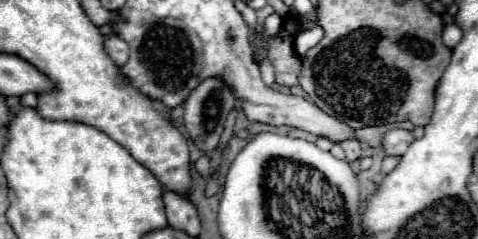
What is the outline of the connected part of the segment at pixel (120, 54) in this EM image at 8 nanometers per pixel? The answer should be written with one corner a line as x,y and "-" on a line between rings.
105,36
103,46
105,46
105,52
109,54
109,58
117,66
123,66
127,62
127,58
129,58
129,46
127,46
125,40
121,40
117,36

